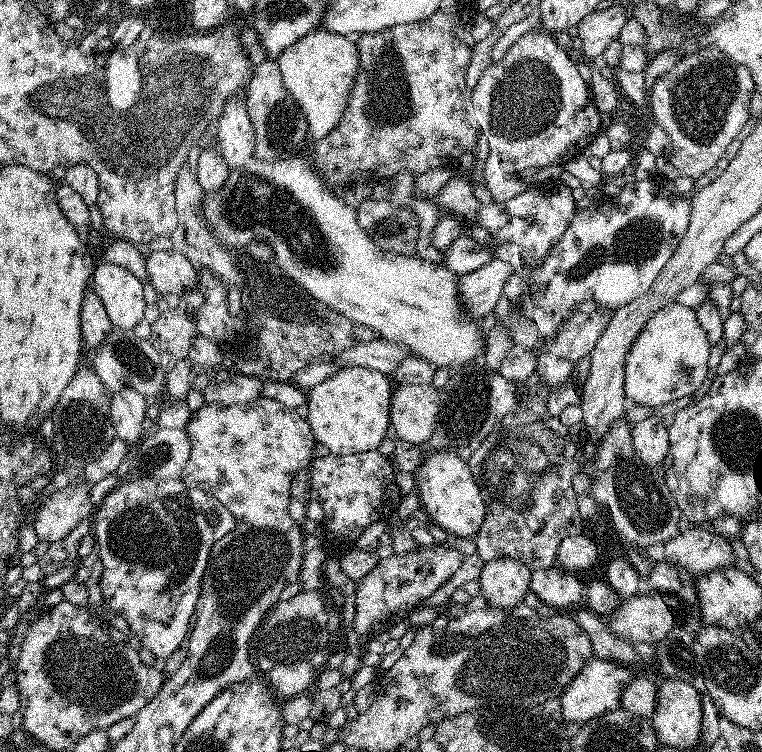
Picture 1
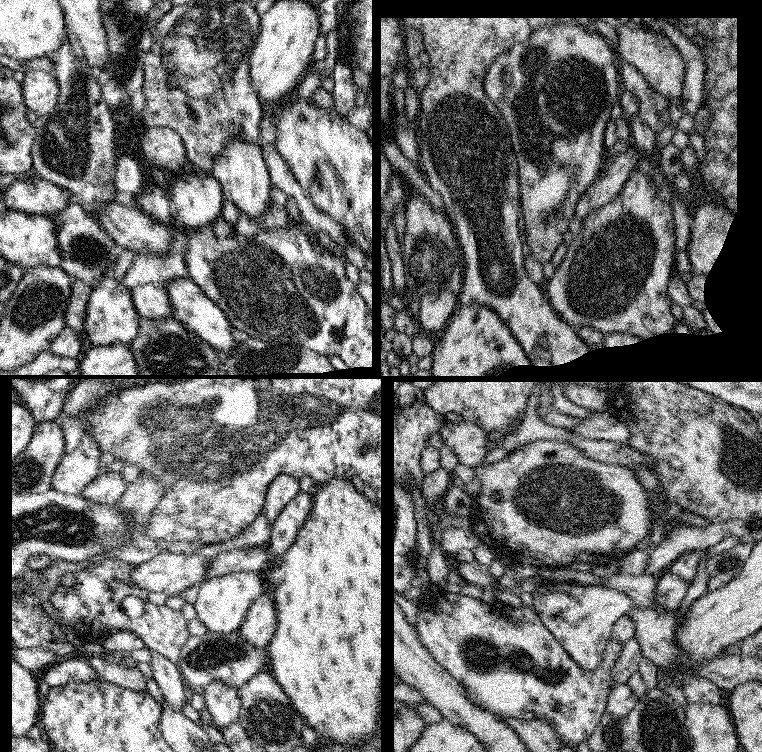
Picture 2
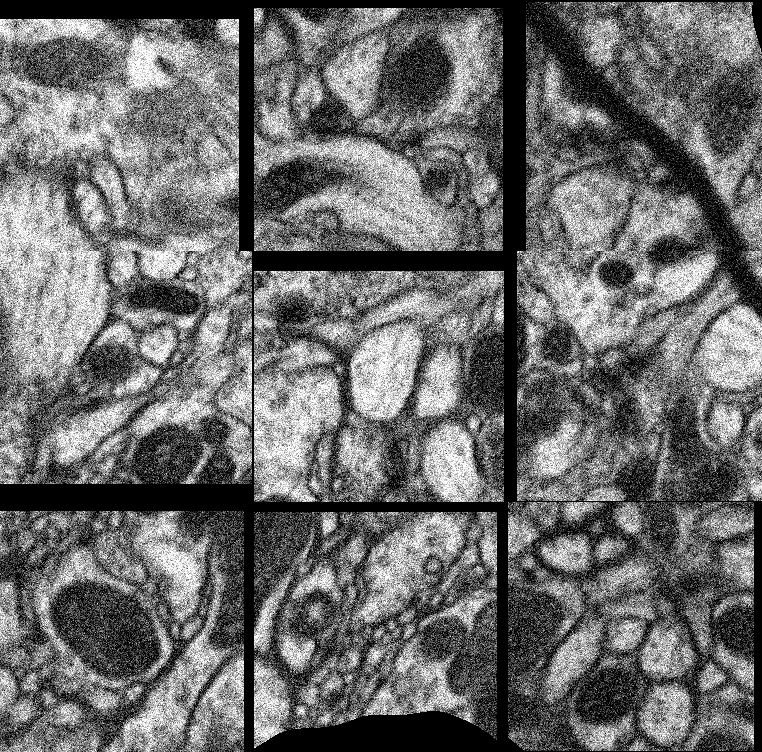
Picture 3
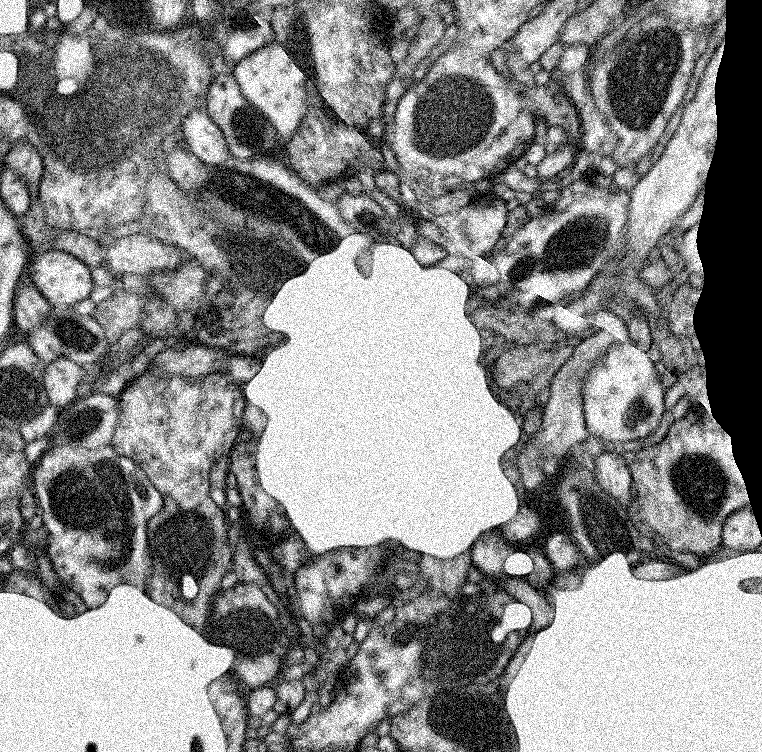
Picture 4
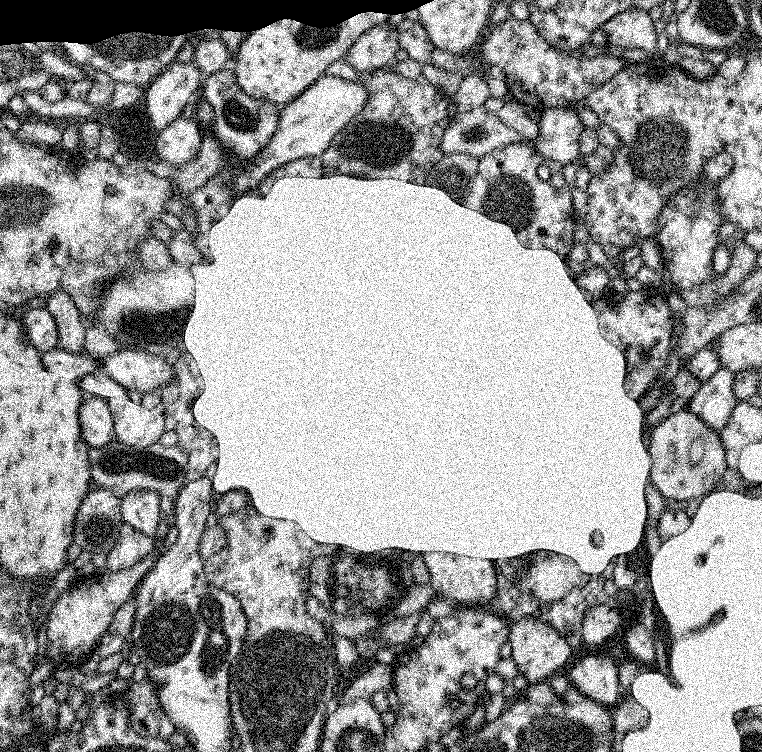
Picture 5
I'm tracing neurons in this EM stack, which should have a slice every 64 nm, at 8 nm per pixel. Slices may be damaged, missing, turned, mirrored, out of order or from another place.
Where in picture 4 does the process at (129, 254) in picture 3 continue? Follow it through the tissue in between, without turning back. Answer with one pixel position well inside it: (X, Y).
(32, 310)

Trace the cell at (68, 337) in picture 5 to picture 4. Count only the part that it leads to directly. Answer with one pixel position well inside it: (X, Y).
(23, 156)

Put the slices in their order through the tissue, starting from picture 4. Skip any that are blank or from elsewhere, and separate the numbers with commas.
4, 1, 2, 3, 5

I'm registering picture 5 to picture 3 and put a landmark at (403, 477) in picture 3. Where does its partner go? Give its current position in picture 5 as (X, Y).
(414, 586)

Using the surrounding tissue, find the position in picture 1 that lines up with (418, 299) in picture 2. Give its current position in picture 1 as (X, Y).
(309, 662)

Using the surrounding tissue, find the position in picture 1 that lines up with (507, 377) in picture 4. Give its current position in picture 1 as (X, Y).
(558, 403)

